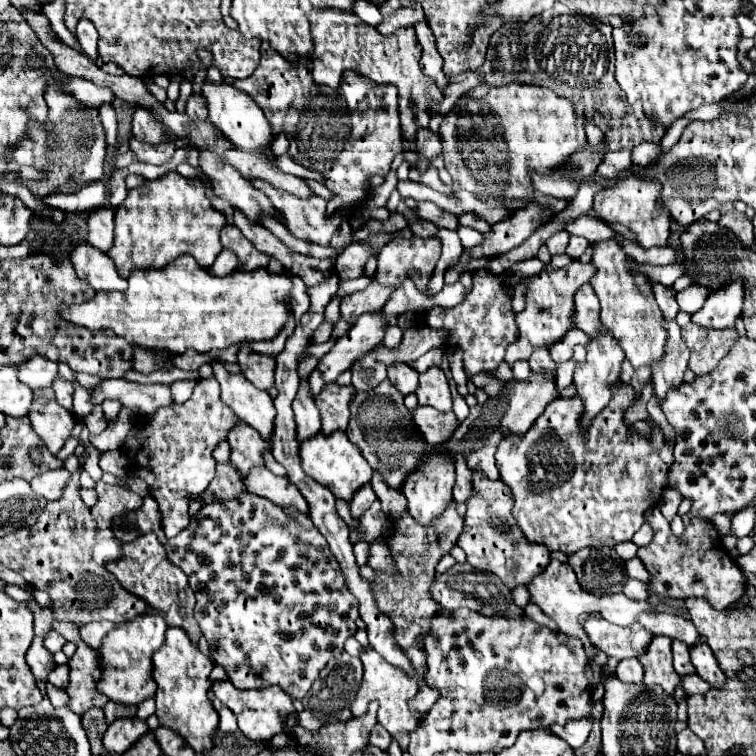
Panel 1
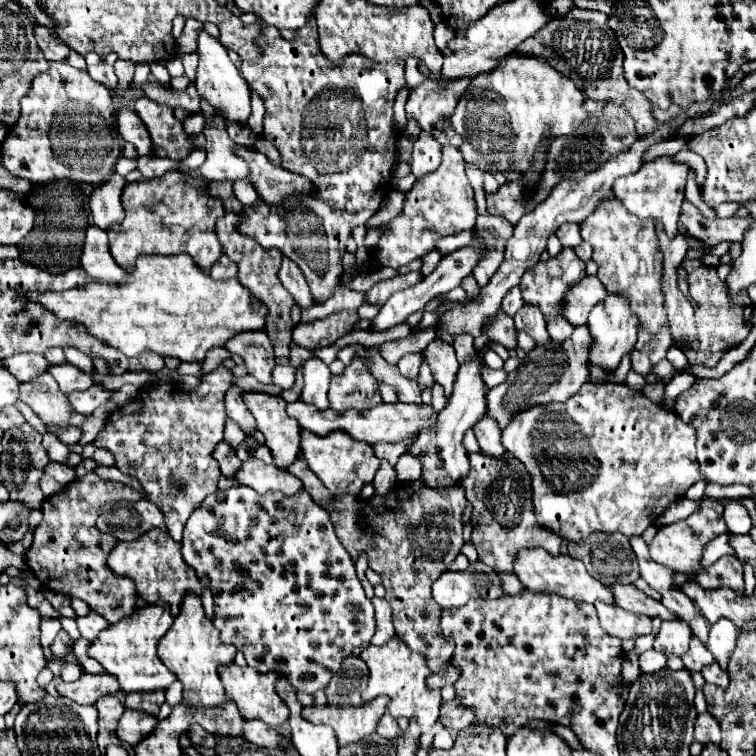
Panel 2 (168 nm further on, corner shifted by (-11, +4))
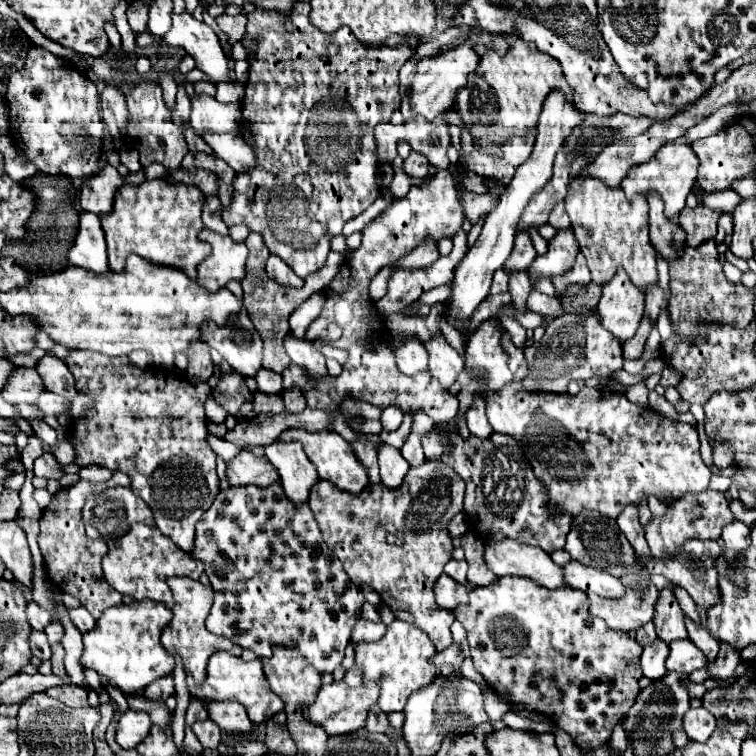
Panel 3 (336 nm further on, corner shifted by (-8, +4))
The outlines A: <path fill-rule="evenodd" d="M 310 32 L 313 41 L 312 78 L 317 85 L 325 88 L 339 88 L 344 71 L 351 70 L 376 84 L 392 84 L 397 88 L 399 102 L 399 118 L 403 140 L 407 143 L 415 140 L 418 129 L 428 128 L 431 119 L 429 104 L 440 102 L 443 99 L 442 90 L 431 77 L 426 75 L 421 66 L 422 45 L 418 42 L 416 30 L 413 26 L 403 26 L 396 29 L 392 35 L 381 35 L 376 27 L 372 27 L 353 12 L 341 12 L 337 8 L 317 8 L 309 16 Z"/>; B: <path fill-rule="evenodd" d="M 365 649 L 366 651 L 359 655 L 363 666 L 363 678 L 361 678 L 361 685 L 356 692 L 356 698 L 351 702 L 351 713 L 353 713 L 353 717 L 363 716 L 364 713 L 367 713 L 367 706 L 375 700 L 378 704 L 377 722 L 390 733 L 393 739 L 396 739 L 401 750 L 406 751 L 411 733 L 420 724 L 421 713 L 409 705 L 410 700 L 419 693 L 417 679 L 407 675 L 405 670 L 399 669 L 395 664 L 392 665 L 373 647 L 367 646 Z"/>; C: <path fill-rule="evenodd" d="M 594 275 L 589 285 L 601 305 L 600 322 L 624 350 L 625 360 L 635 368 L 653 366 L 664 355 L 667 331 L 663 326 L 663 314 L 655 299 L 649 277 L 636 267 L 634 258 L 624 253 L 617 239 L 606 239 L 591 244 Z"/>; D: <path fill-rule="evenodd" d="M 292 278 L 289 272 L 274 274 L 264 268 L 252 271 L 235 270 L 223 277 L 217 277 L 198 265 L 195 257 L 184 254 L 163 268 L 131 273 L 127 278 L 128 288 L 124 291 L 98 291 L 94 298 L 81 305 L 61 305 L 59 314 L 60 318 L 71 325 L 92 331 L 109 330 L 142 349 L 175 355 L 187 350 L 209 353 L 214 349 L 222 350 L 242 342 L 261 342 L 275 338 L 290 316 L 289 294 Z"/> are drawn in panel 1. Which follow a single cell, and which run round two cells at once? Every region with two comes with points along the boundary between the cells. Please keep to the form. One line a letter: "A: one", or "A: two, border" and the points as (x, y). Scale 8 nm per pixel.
A: one
B: one
C: one
D: one

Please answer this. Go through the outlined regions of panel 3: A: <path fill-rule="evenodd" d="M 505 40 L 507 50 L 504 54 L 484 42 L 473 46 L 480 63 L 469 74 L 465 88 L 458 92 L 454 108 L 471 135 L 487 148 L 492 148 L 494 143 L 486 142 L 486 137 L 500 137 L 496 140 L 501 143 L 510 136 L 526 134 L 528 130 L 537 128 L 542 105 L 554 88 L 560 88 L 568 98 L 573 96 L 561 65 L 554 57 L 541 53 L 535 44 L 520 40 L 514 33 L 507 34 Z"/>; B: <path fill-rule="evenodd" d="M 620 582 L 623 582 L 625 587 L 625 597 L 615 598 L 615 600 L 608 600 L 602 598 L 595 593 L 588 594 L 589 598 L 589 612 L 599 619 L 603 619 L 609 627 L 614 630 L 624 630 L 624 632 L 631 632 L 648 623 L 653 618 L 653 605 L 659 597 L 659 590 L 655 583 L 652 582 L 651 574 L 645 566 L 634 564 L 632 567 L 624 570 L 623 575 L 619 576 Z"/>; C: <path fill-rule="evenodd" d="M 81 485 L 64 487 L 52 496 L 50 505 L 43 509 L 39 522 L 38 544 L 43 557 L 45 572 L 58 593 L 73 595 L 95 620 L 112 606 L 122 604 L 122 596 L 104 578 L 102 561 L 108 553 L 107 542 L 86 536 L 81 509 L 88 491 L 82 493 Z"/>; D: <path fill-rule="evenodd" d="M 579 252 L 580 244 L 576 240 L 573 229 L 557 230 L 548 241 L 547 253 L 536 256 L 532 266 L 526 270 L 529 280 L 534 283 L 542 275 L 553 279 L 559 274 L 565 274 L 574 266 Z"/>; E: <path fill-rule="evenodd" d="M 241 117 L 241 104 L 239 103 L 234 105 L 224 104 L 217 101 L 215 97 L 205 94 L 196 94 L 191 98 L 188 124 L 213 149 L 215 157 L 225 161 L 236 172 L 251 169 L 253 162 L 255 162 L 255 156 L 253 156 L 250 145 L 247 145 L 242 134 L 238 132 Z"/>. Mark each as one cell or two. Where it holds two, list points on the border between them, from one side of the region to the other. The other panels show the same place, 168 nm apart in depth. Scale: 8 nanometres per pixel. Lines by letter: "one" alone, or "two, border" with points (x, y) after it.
A: one
B: one
C: one
D: one
E: two, border (237, 131), (204, 131), (199, 134)

